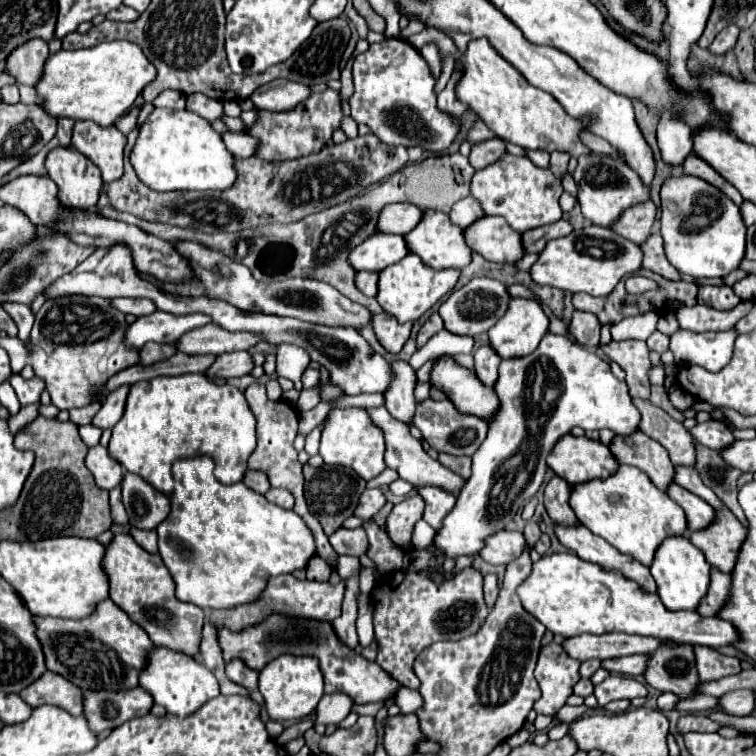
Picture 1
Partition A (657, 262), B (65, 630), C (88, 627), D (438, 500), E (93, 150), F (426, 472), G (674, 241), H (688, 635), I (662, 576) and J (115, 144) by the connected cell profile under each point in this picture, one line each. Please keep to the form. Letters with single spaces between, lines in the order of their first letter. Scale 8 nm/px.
A
B C
D
E J
F
G
H
I

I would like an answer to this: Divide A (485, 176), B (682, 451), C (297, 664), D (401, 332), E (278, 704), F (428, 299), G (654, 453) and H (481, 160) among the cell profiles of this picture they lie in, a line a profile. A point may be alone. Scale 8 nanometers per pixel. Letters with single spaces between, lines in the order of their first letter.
A
B
C E
D
F
G
H

